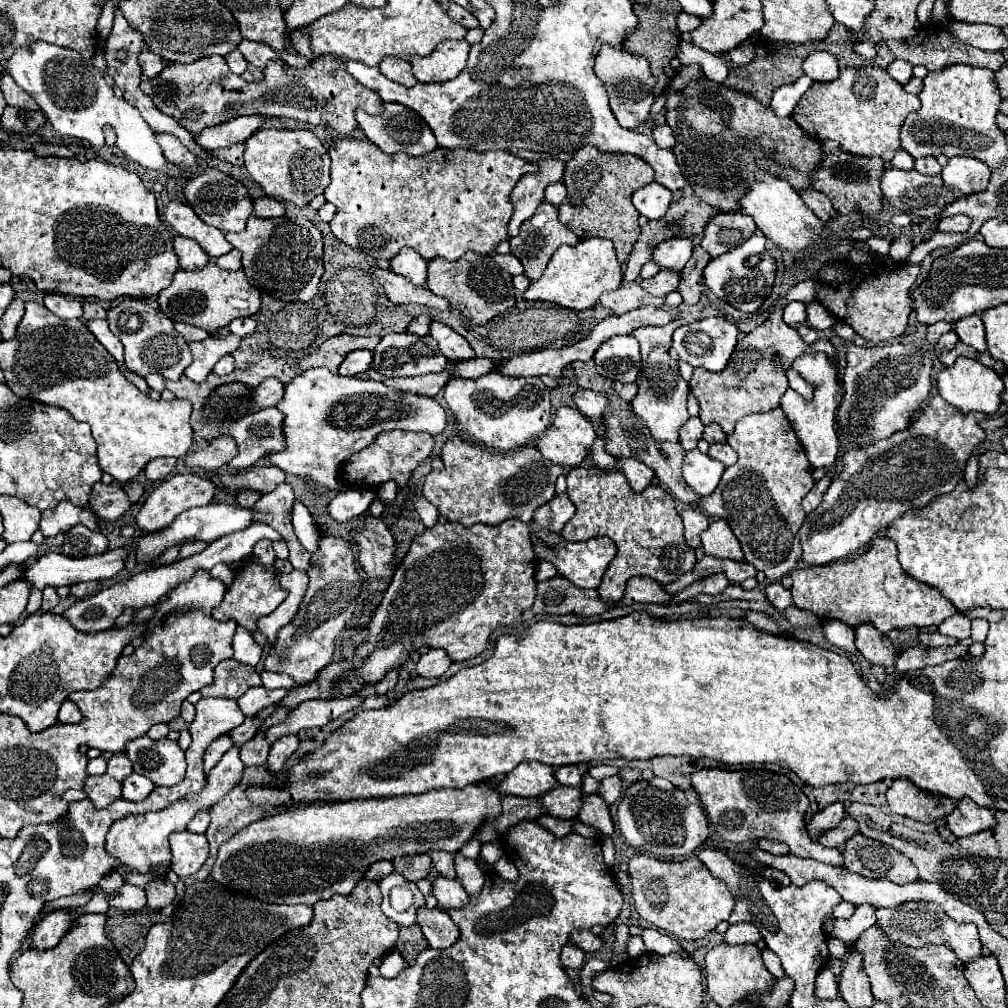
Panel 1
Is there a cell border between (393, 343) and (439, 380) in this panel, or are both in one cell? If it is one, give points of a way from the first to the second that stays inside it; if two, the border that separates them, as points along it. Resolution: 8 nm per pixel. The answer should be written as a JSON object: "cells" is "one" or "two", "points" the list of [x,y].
{"cells":"two","points":[[372,369],[375,370],[375,372],[378,372],[379,374],[382,374],[386,377],[417,377],[432,373],[443,372],[443,370],[450,368]]}

